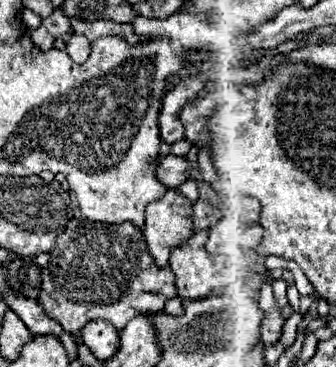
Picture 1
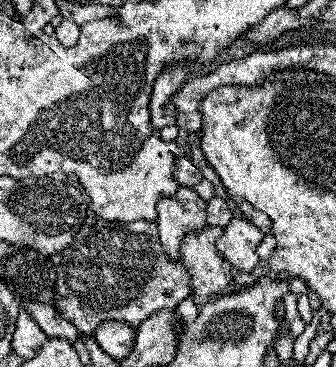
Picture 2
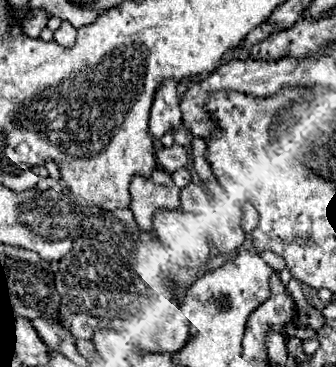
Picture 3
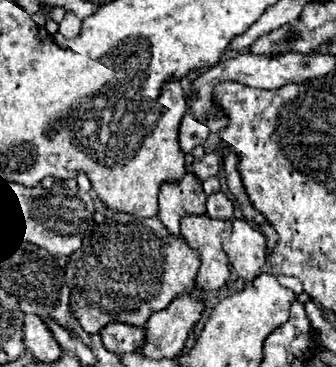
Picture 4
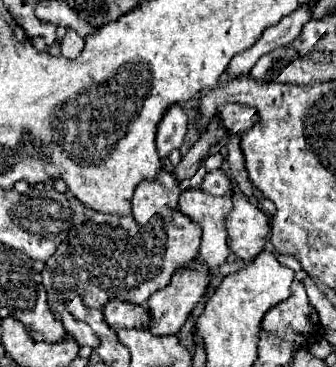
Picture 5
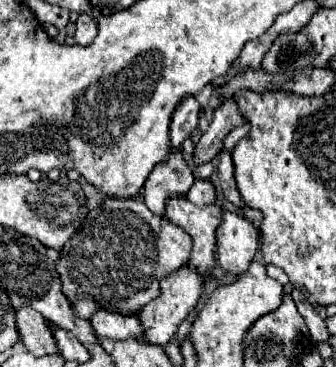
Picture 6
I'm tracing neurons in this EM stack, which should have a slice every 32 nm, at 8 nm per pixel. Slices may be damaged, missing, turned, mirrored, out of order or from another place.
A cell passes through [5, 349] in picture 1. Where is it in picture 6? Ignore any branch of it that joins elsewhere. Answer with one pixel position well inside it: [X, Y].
[33, 329]

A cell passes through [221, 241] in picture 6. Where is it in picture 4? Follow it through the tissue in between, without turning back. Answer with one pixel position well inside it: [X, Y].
[247, 247]

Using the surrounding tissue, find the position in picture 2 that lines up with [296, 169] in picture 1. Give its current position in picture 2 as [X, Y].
[284, 169]

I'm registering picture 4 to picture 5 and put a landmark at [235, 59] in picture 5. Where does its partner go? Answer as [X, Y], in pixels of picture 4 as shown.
[234, 38]

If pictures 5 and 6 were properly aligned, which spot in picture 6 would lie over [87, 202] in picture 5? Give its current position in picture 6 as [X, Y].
[99, 190]

